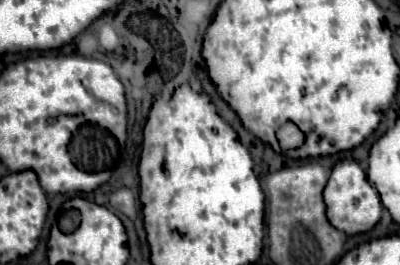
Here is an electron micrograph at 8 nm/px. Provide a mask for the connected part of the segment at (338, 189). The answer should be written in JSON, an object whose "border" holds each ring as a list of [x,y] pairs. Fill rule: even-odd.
{"border":[[[351,158],[341,160],[341,162],[335,164],[335,168],[333,168],[331,176],[329,176],[329,182],[325,186],[323,198],[325,198],[329,222],[337,230],[341,230],[345,234],[359,234],[359,232],[371,230],[379,222],[379,218],[383,214],[383,204],[381,204],[381,198],[379,198],[377,190],[367,180],[365,170]]]}

